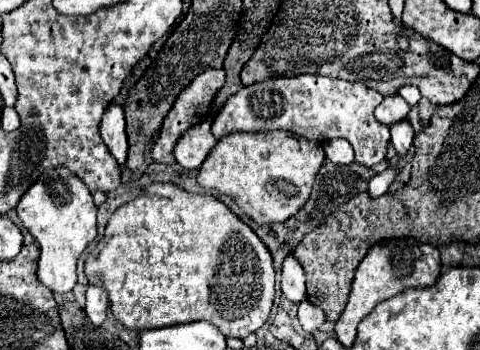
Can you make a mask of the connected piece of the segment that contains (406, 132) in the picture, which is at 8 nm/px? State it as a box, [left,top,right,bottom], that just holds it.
[391,120,415,156]

